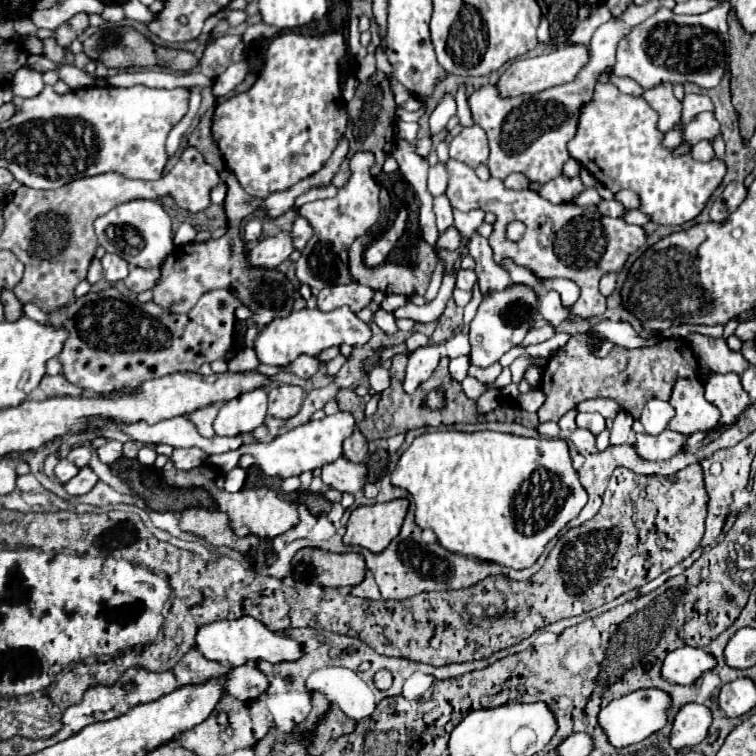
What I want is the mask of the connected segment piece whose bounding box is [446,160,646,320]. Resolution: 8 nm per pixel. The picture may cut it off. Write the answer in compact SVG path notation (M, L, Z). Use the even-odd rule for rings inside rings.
M450 160L446 164L450 174L446 196L450 204L462 212L480 208L484 212L496 214L494 230L488 238L494 250L494 262L512 260L518 266L528 268L538 278L566 278L580 286L580 300L574 304L572 314L578 318L600 316L606 310L606 298L598 290L602 276L610 272L620 272L630 254L646 244L646 232L642 226L630 226L622 218L608 218L598 212L596 206L582 208L578 204L550 204L534 190L506 190L502 180L488 178L480 180L474 170L462 162ZM512 220L522 220L526 224L526 234L520 242L508 242L504 232L506 224Z

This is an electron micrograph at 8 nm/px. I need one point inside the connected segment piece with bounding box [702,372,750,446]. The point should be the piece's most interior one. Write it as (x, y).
(724, 390)

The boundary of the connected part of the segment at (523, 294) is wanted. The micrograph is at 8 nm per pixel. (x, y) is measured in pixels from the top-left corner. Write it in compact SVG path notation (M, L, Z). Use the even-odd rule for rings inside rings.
M514 284L512 292L494 292L490 296L484 296L476 318L470 324L470 344L472 344L472 352L470 352L470 360L472 364L480 366L480 368L488 368L490 364L498 362L502 358L502 354L506 354L512 346L520 344L520 340L524 340L528 328L532 326L530 316L536 314L538 302L534 292L528 292L528 288Z

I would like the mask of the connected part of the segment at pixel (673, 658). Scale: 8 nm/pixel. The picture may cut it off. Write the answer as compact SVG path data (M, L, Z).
M682 646L670 652L662 664L662 676L672 684L694 684L706 670L712 670L716 660L702 648Z

